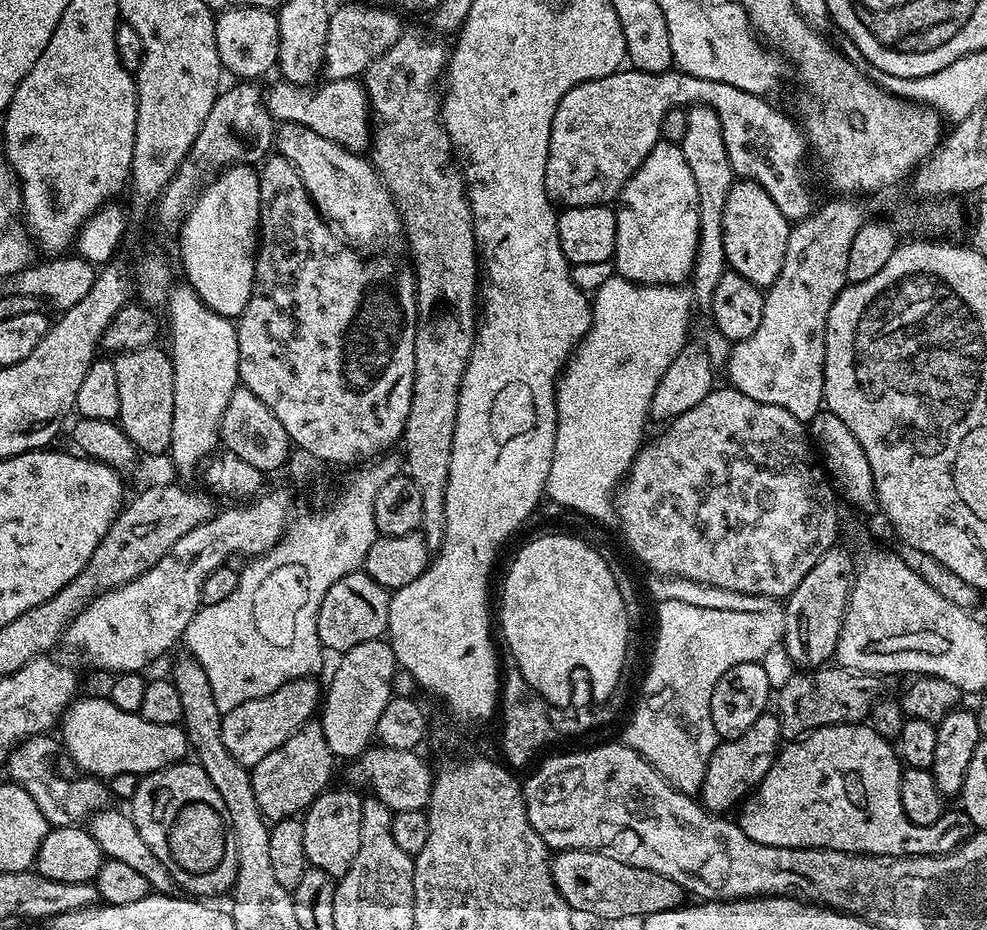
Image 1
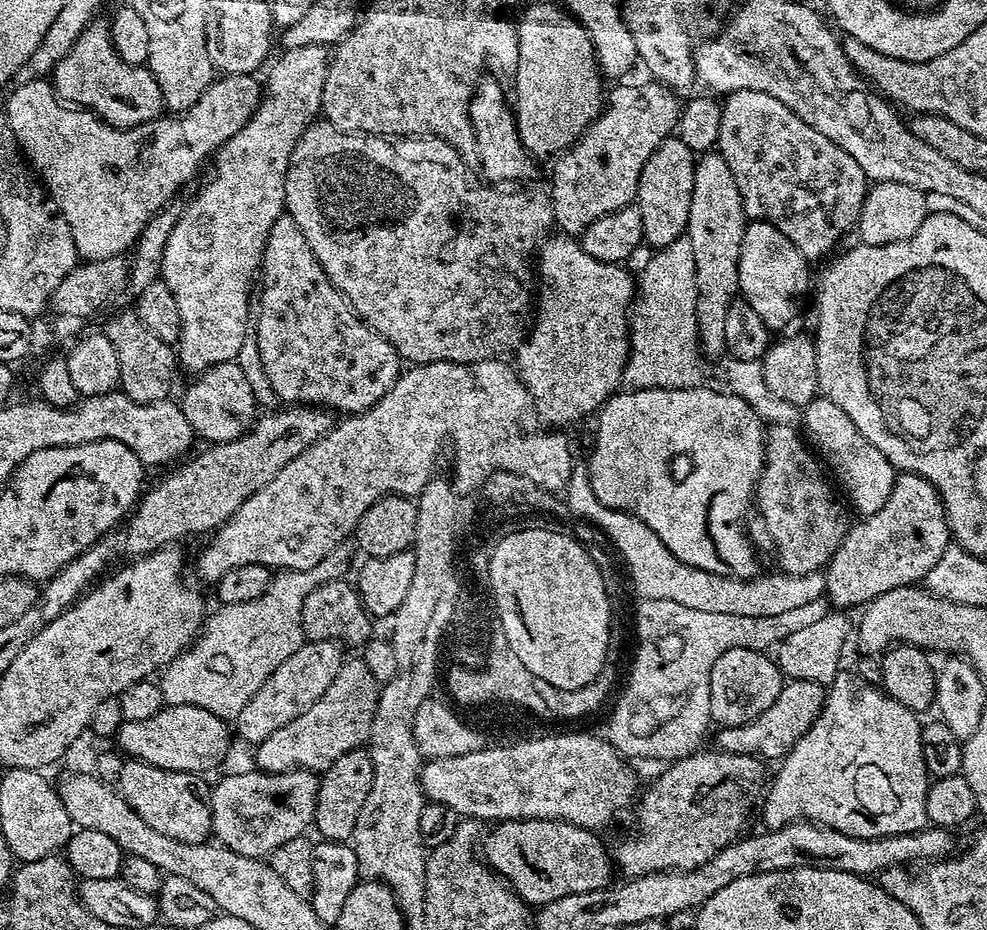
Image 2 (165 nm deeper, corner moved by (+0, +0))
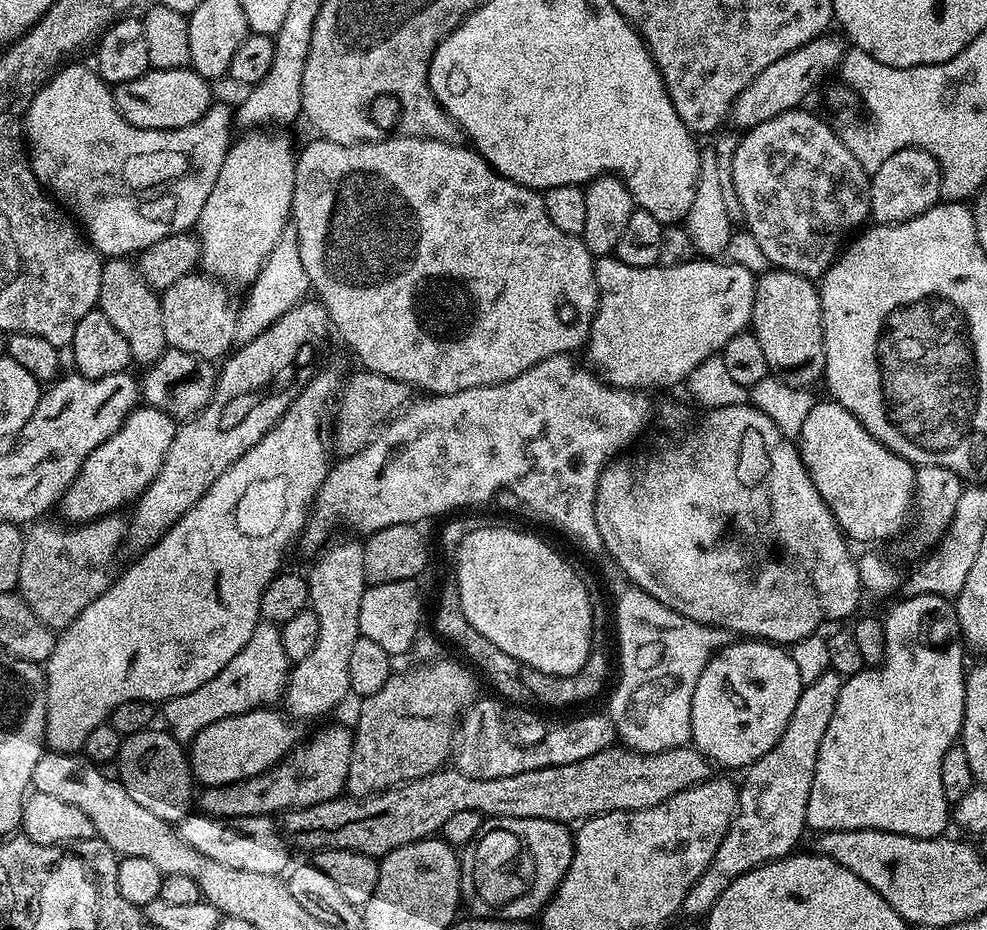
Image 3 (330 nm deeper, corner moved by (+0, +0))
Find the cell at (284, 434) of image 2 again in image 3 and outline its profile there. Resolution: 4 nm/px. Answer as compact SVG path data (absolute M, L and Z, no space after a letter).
M359 370L352 377L343 381L338 392L338 405L340 409L336 412L336 421L330 424L330 444L337 457L343 458L358 454L368 445L370 437L377 430L384 427L393 416L404 411L406 405L413 399L414 389L410 384L403 384L394 378L386 378L386 374L374 374L367 370Z

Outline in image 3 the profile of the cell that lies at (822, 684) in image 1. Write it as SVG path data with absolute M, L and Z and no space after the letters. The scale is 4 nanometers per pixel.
M613 746L598 754L590 754L590 758L570 762L566 766L551 764L538 770L526 770L522 774L510 774L506 778L470 778L457 772L455 767L448 766L441 771L431 772L429 776L397 784L395 788L387 788L384 792L363 797L361 800L337 798L318 802L314 806L289 810L282 816L282 835L285 841L305 848L305 853L308 854L318 852L321 848L341 848L382 858L398 846L435 837L441 826L453 814L458 814L458 810L474 810L481 818L542 818L572 826L587 820L589 816L653 808L666 802L666 798L674 798L674 794L693 788L704 780L713 779L713 776L713 765L694 746L671 748L661 752L633 752L631 748Z

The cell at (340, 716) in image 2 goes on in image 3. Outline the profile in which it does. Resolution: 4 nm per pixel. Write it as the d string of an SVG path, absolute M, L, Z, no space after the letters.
M340 724L334 725L333 728L324 728L321 732L314 733L304 745L301 743L299 746L293 747L292 751L280 763L260 776L251 776L233 784L214 784L205 787L203 789L204 793L201 796L199 793L198 796L199 811L206 816L222 816L225 820L233 820L242 816L283 814L289 810L314 806L318 802L337 799L345 791L348 782L352 734L353 729L351 727L343 728Z

